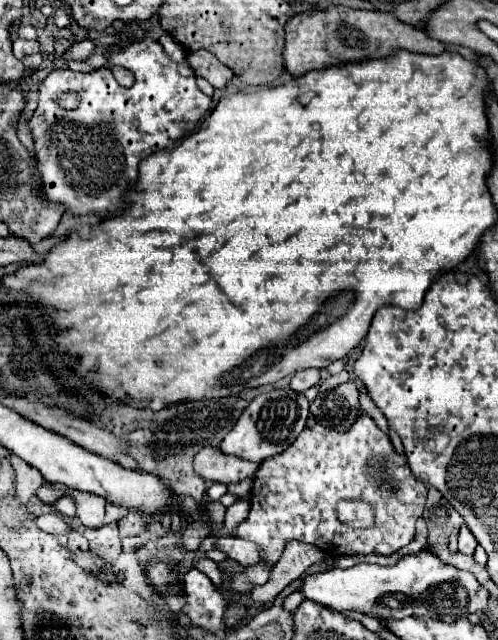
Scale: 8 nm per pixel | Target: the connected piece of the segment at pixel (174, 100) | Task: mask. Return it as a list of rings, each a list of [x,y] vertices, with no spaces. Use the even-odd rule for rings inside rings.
[[[135,40],[119,52],[111,54],[101,68],[93,72],[73,72],[69,68],[53,70],[41,84],[39,108],[35,110],[29,126],[35,140],[35,156],[39,160],[39,176],[45,194],[51,202],[63,204],[73,214],[113,214],[125,208],[123,194],[137,180],[137,166],[141,160],[157,150],[175,146],[183,136],[191,134],[203,114],[209,110],[211,98],[205,96],[197,84],[195,74],[187,62],[173,62],[157,40]],[[111,66],[123,66],[135,74],[131,88],[121,88],[111,74]],[[75,92],[79,98],[77,108],[67,110],[57,104],[59,94]]]

